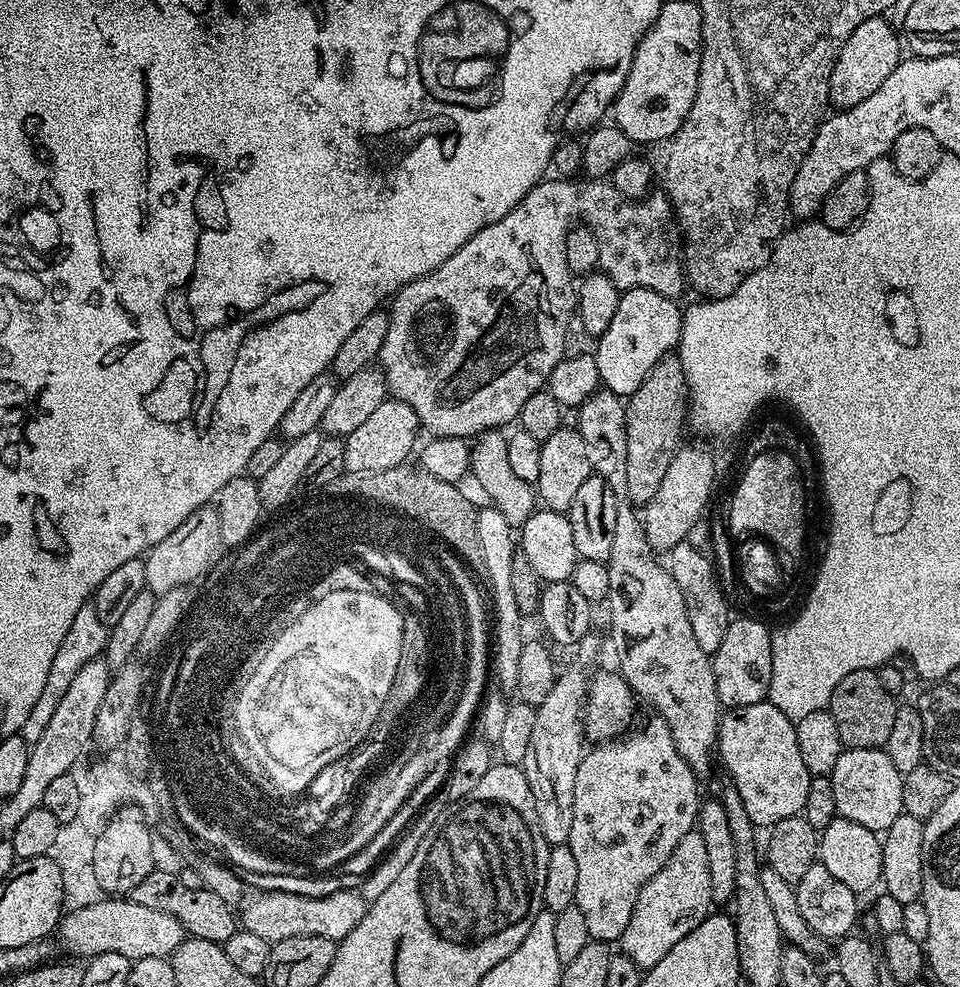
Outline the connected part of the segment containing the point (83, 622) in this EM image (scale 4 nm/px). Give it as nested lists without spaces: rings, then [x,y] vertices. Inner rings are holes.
[[[91,604],[85,605],[81,610],[78,610],[77,617],[74,618],[73,625],[70,626],[70,631],[58,646],[58,651],[54,654],[54,660],[50,664],[49,677],[46,678],[45,689],[42,690],[41,697],[34,704],[34,709],[30,710],[27,715],[26,722],[20,731],[20,735],[31,746],[36,744],[39,738],[42,738],[42,733],[46,730],[47,723],[50,722],[51,715],[54,714],[55,707],[61,702],[62,697],[66,694],[67,687],[73,682],[74,677],[78,674],[86,663],[97,659],[102,653],[105,646],[108,644],[108,628],[104,625],[96,608]]]

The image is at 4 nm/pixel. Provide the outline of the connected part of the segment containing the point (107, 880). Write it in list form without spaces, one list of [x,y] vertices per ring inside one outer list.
[[[121,806],[116,809],[105,823],[104,829],[98,834],[94,847],[94,873],[98,878],[98,886],[104,894],[130,894],[146,874],[150,874],[157,867],[156,852],[152,849],[152,832],[148,829],[149,821],[144,813],[136,806]]]

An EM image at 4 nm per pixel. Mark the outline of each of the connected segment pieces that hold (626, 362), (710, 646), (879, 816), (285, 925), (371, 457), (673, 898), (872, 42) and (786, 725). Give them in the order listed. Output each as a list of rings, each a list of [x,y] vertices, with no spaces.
[[[629,287],[629,292],[625,291],[618,302],[618,311],[614,313],[614,318],[610,321],[610,326],[595,341],[596,349],[594,355],[598,362],[598,374],[600,383],[607,391],[614,395],[627,398],[642,386],[646,374],[654,370],[663,356],[669,355],[680,343],[680,322],[682,319],[682,308],[673,297],[663,296],[649,288]]]
[[[685,542],[668,551],[666,567],[679,589],[682,590],[686,616],[690,618],[691,629],[694,630],[700,649],[709,654],[716,652],[722,643],[723,636],[726,635],[726,626],[730,619],[730,613],[728,613],[730,601],[720,586],[720,577],[713,557],[704,548],[696,548],[690,542]]]
[[[845,748],[830,774],[834,786],[834,806],[837,817],[858,822],[870,831],[883,834],[904,812],[902,802],[903,775],[894,762],[890,762],[888,753],[878,748]]]
[[[341,890],[324,897],[303,897],[302,894],[282,893],[282,892],[264,892],[257,891],[249,895],[242,905],[242,911],[239,913],[238,920],[242,923],[243,931],[250,934],[259,934],[261,938],[266,938],[269,942],[275,942],[282,938],[294,938],[295,936],[317,936],[318,938],[330,938],[337,942],[346,938],[358,922],[362,922],[366,901],[359,891],[348,892]]]
[[[387,398],[362,426],[344,440],[345,469],[349,472],[369,475],[371,472],[396,468],[409,459],[407,456],[411,454],[412,447],[414,452],[417,447],[416,435],[421,435],[421,432],[418,414],[414,414],[414,410],[406,406],[406,402]]]
[[[698,830],[690,831],[667,859],[662,870],[642,886],[634,914],[630,914],[630,924],[618,941],[619,951],[629,956],[642,970],[654,967],[694,926],[698,926],[713,911],[710,894],[710,866],[707,849]]]
[[[883,15],[872,16],[864,20],[862,26],[850,34],[850,38],[846,38],[828,83],[828,103],[833,109],[853,108],[862,102],[862,98],[870,98],[870,94],[874,94],[874,90],[878,90],[878,86],[882,86],[882,82],[886,82],[886,78],[890,78],[890,74],[894,74],[900,64],[901,37],[897,29],[895,32],[884,19]]]
[[[763,700],[725,711],[720,718],[715,747],[718,749],[719,763],[721,760],[728,771],[727,779],[738,790],[738,794],[742,794],[742,806],[746,806],[746,814],[750,814],[752,824],[771,826],[782,822],[782,818],[803,813],[813,775],[806,770],[806,762],[802,762],[802,753],[798,751],[798,734],[794,721],[786,718],[778,706]]]

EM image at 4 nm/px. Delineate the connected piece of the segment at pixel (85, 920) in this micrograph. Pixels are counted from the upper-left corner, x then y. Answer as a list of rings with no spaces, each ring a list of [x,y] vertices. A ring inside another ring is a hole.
[[[101,898],[92,905],[71,910],[58,925],[58,937],[68,952],[91,958],[98,954],[122,954],[127,960],[142,958],[168,958],[186,939],[184,927],[166,914],[166,910],[153,910],[151,906],[138,906],[130,898]]]

